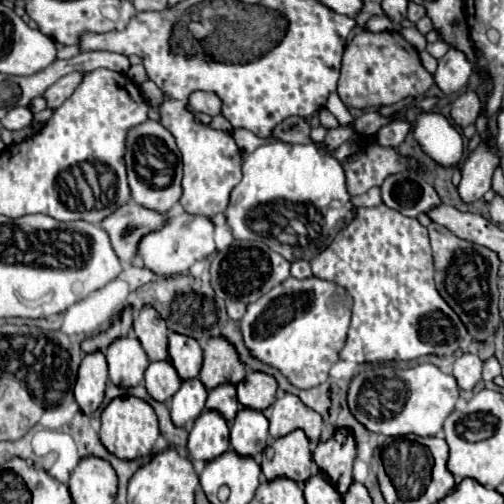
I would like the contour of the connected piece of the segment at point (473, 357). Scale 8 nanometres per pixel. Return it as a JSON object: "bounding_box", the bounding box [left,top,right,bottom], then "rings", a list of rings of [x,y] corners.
{"bounding_box":[453,354,483,390],"rings":[[[463,354],[461,358],[457,358],[453,364],[453,376],[459,388],[473,390],[475,384],[481,380],[481,366],[483,362],[477,354]]]}

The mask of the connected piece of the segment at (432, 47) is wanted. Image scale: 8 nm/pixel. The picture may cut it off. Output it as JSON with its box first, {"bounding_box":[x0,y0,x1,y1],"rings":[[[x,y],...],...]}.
{"bounding_box":[426,40,451,60],"rings":[[[439,40],[434,43],[428,43],[426,50],[438,60],[443,57],[451,47],[449,44],[445,44],[445,42]]]}

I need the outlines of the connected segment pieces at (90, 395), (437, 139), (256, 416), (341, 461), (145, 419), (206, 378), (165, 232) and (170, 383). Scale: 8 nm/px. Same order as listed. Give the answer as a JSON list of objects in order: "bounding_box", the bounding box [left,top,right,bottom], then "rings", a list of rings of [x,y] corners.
[{"bounding_box":[75,352,107,414],"rings":[[[101,352],[87,354],[79,366],[75,382],[75,400],[83,414],[93,414],[101,402],[107,384],[107,362]]]},{"bounding_box":[415,114,463,166],"rings":[[[421,114],[415,124],[421,148],[439,164],[455,166],[463,156],[463,138],[441,114]]]},{"bounding_box":[231,408,269,458],"rings":[[[243,408],[237,412],[237,418],[231,426],[231,450],[243,458],[255,458],[267,446],[269,422],[263,412],[251,412]]]},{"bounding_box":[313,432,355,494],"rings":[[[335,432],[327,442],[319,442],[313,452],[313,460],[331,486],[339,494],[345,494],[353,484],[351,468],[355,460],[355,442],[351,432]]]},{"bounding_box":[99,396,159,460],"rings":[[[133,396],[115,398],[101,414],[99,438],[101,438],[101,444],[121,460],[135,460],[141,456],[149,456],[153,450],[153,444],[159,438],[157,416],[153,408],[139,398],[133,398]]]},{"bounding_box":[199,336,245,390],"rings":[[[217,336],[215,340],[207,340],[203,344],[203,366],[199,372],[199,380],[207,390],[213,390],[221,384],[237,386],[245,378],[245,368],[239,362],[239,356],[227,340]]]},{"bounding_box":[137,214,215,278],"rings":[[[179,214],[179,216],[169,216],[159,230],[153,230],[139,240],[137,258],[143,264],[143,268],[155,272],[157,276],[167,278],[167,276],[177,276],[177,274],[189,272],[193,262],[207,258],[213,250],[215,250],[215,242],[213,242],[211,220],[205,216]]]},{"bounding_box":[145,360,181,402],"rings":[[[169,360],[149,364],[145,372],[145,388],[153,400],[157,402],[171,400],[173,394],[179,390],[179,386],[181,386],[181,380]]]}]

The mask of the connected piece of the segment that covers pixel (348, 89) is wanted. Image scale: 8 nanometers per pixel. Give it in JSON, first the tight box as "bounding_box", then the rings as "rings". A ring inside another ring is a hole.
{"bounding_box":[337,32,433,108],"rings":[[[369,32],[355,34],[343,54],[341,78],[337,92],[345,106],[381,108],[397,104],[405,98],[419,98],[433,86],[433,76],[421,66],[417,50],[399,32]]]}

